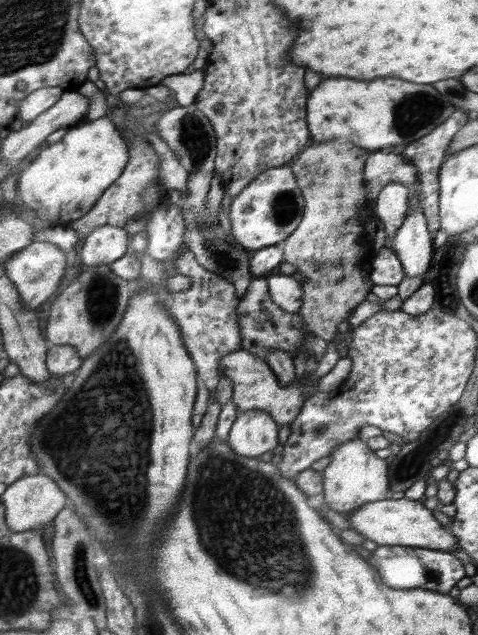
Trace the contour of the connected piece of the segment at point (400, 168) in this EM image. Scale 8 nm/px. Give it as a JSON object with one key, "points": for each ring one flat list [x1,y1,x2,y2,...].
{"points":[[391,149,373,151,366,159,364,168,365,193,376,202,383,186,397,182,408,190,417,189,417,170,401,154,392,153]]}

